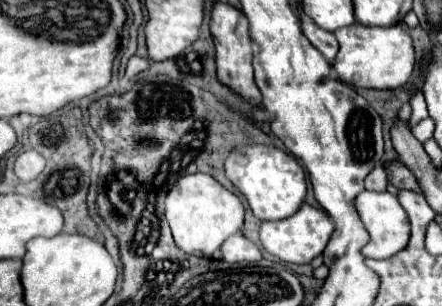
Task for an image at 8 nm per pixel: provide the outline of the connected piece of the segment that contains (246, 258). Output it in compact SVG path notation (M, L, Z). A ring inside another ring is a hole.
M236 233L230 239L226 239L220 251L222 251L222 259L228 263L250 263L262 259L260 249L252 241L248 241L242 233Z

